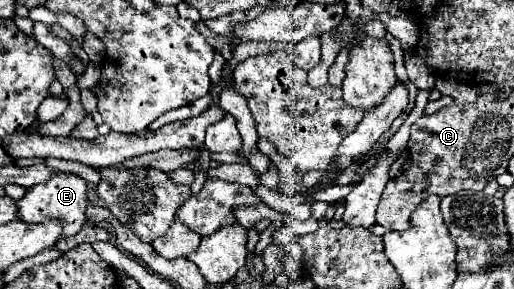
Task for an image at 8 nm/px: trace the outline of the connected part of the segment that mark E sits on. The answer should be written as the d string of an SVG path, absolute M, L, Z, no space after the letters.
M53 173L47 183L35 185L27 189L25 197L19 199L19 219L27 223L43 223L49 219L61 219L63 221L63 237L75 235L85 223L87 223L87 209L89 195L87 195L87 181L75 173Z

